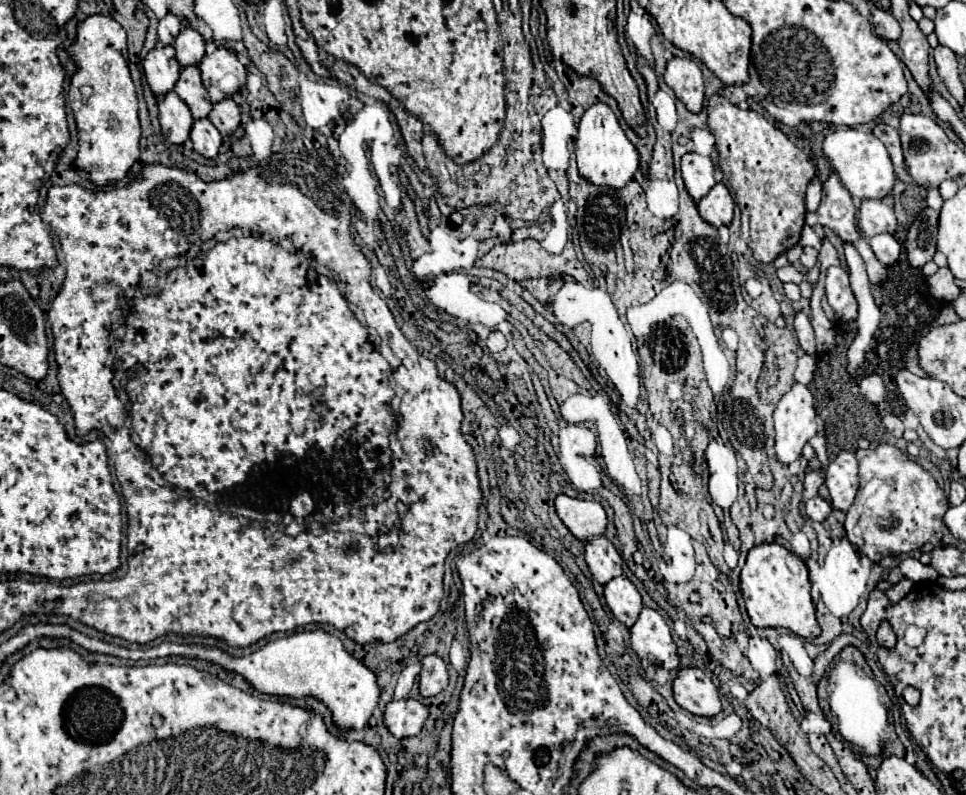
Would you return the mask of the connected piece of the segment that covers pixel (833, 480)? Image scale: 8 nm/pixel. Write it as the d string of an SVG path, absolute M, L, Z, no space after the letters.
M840 451L826 467L826 487L834 509L848 511L858 491L858 461L854 453Z

